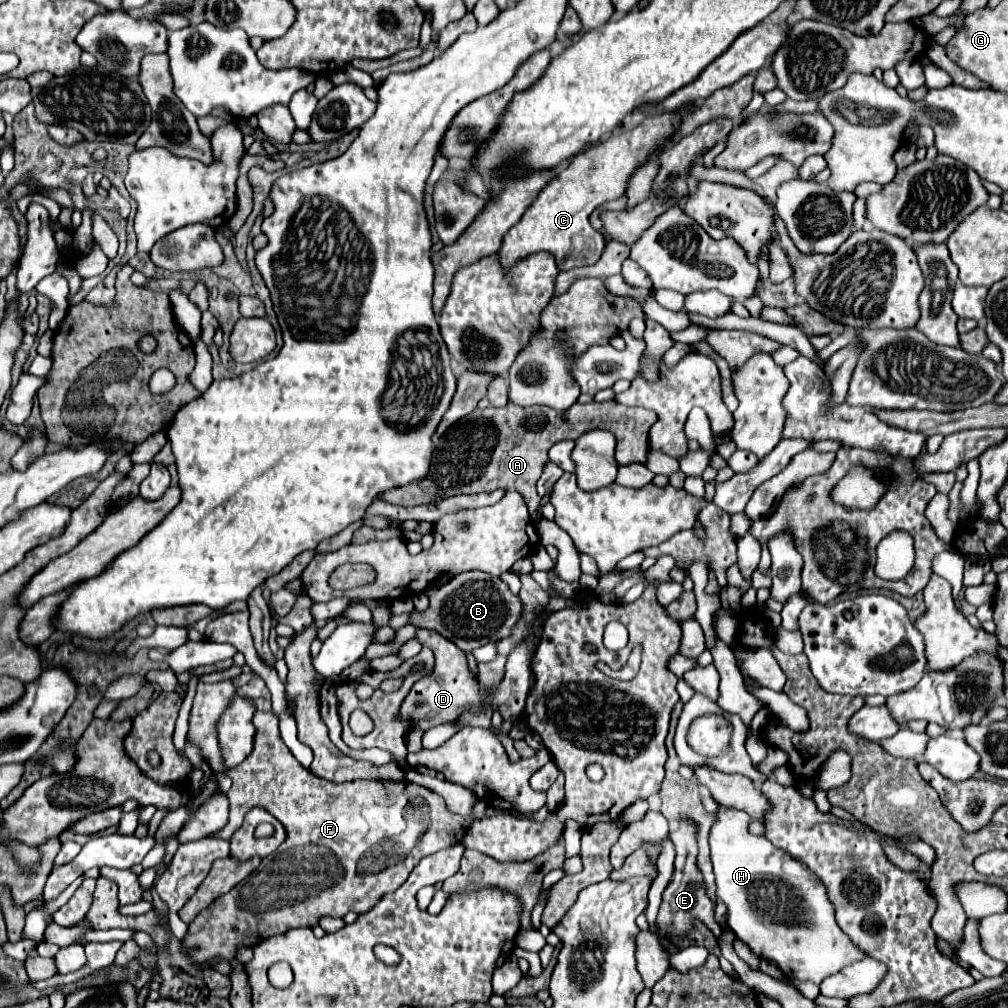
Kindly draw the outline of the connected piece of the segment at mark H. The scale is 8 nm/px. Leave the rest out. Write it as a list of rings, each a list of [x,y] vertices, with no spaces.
[[[718,809],[716,823],[710,831],[710,851],[716,875],[718,899],[728,907],[728,925],[738,939],[742,939],[760,959],[768,959],[778,965],[778,969],[788,979],[812,981],[820,985],[828,975],[838,973],[844,965],[862,961],[866,955],[836,923],[836,909],[828,899],[824,883],[812,871],[804,869],[802,875],[786,875],[782,863],[790,859],[786,851],[774,847],[766,837],[752,835],[748,831],[748,815],[736,809]]]

